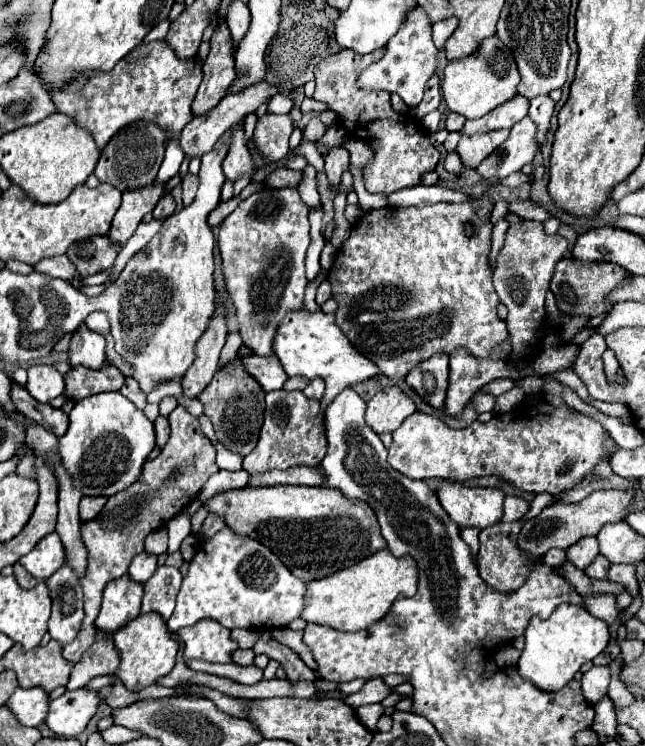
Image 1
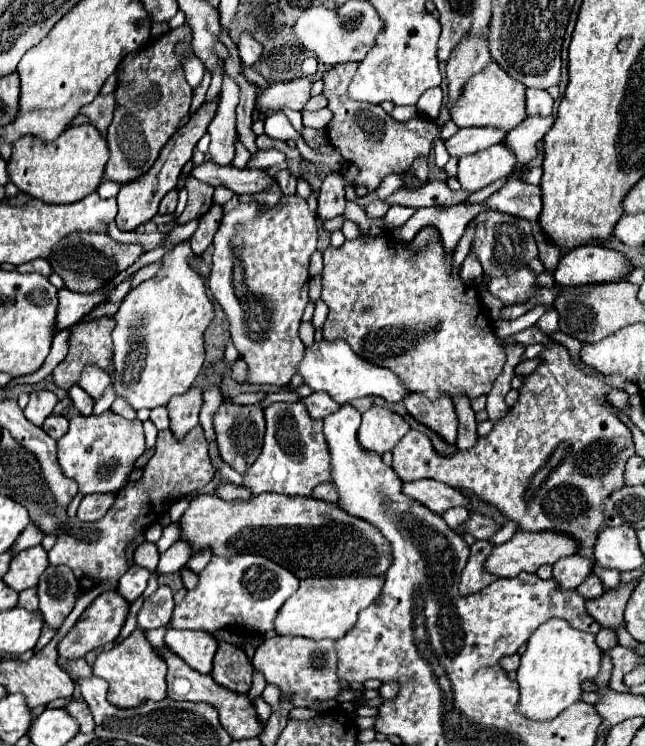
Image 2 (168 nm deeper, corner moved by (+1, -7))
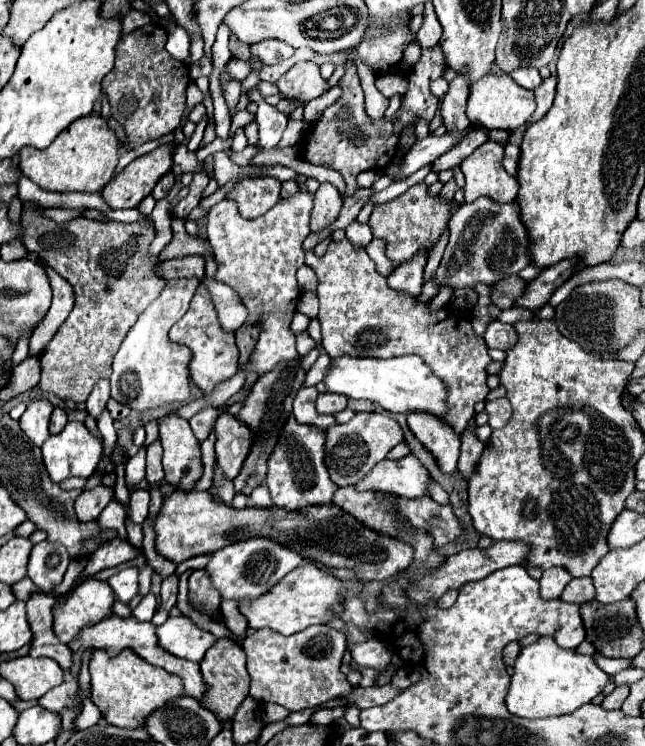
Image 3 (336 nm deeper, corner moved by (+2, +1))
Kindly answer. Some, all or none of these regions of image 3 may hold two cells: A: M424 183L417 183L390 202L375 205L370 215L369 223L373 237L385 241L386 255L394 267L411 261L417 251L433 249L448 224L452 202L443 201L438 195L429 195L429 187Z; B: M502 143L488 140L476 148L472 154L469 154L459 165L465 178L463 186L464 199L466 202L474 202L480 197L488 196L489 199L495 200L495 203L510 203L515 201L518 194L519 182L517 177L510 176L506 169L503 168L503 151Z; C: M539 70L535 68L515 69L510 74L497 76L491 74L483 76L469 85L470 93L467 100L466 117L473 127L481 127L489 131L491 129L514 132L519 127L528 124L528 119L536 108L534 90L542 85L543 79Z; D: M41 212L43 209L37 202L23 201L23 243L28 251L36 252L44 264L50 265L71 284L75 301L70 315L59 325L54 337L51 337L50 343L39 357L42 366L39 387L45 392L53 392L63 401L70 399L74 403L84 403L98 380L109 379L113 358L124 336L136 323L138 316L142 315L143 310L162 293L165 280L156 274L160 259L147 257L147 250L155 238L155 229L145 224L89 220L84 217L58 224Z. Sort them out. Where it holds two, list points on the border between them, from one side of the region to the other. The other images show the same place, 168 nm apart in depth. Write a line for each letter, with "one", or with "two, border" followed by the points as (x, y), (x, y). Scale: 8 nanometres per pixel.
A: one
B: one
C: two, border (510, 74), (519, 85), (532, 91)
D: one

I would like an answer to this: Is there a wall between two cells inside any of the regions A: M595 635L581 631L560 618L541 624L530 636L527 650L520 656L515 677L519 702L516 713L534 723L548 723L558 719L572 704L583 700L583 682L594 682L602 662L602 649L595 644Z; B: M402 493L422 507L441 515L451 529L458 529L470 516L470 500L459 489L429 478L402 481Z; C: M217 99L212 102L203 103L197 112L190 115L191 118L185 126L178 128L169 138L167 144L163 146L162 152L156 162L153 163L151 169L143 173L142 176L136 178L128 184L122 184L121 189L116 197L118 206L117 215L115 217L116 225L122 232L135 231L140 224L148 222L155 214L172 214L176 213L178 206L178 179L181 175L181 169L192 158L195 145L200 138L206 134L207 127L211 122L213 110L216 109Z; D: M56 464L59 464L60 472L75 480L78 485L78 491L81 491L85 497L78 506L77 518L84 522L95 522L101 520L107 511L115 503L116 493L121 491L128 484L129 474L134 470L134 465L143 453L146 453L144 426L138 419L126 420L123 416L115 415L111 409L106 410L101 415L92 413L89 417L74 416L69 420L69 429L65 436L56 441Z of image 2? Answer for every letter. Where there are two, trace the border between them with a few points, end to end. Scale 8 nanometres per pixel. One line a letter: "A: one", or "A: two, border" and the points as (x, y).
A: one
B: two, border (468, 508), (464, 506), (451, 506), (441, 515)
C: two, border (176, 187), (174, 186), (160, 200), (157, 207), (158, 213)
D: two, border (115, 493), (112, 491), (93, 492), (85, 495)

